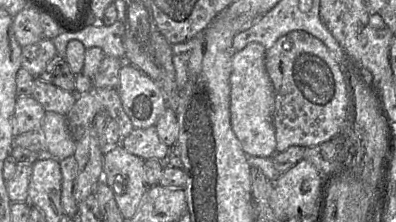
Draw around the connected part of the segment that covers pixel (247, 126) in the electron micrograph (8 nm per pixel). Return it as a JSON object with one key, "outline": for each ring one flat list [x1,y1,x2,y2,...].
{"outline":[[257,42,235,51,230,76,230,119,233,132,247,156,272,157,276,152,273,126,274,88,265,67,266,49]]}

